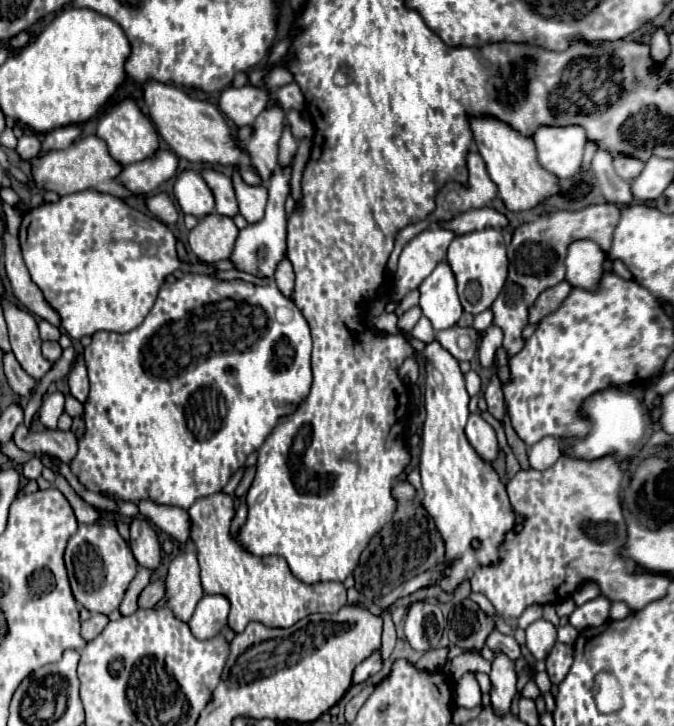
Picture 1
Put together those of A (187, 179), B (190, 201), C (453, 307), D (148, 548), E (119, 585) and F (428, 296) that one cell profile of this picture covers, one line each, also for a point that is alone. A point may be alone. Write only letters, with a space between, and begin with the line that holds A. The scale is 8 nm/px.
A B
C F
D
E

